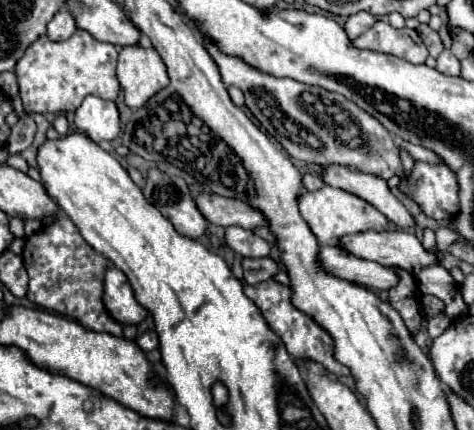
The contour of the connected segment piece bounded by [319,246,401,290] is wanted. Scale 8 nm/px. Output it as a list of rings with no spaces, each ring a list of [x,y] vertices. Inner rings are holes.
[[[321,246],[319,260],[323,260],[327,272],[377,290],[389,290],[401,280],[395,268],[375,264],[373,260],[363,260],[359,256],[351,256],[351,252],[343,248]]]

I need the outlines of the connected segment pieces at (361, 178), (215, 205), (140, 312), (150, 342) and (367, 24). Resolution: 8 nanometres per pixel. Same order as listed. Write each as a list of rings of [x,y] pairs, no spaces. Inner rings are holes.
[[[327,166],[325,168],[325,176],[323,180],[333,186],[333,188],[341,188],[349,194],[355,194],[363,200],[367,200],[371,206],[375,206],[381,214],[387,216],[387,220],[391,220],[395,226],[409,230],[415,226],[415,218],[411,216],[411,212],[389,192],[387,182],[379,176],[373,174],[361,174],[361,172],[351,172],[343,166]]]
[[[197,194],[193,196],[199,212],[217,226],[241,226],[245,230],[251,230],[255,226],[267,224],[261,212],[253,210],[247,202],[217,196],[217,194]]]
[[[111,266],[104,276],[103,302],[113,320],[123,326],[139,324],[145,320],[147,310],[135,300],[127,276]]]
[[[145,332],[145,334],[141,334],[141,336],[137,338],[137,344],[139,344],[141,350],[151,352],[151,350],[155,350],[155,348],[159,346],[159,338],[157,338],[155,332]]]
[[[357,12],[357,14],[351,14],[345,22],[345,32],[349,38],[357,38],[359,34],[363,34],[367,28],[371,28],[371,24],[375,24],[375,16],[369,14],[369,12]]]

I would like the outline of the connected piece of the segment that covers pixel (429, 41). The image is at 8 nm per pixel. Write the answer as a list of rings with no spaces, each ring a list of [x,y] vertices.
[[[421,24],[421,26],[417,28],[417,32],[419,32],[419,36],[421,36],[423,44],[427,46],[429,54],[431,54],[433,58],[437,58],[437,56],[439,56],[439,52],[442,52],[443,48],[443,43],[440,35],[437,34],[435,30],[431,30],[427,24]]]

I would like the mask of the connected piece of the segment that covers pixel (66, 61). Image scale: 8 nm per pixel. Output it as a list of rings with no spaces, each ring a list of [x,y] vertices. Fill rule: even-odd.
[[[77,30],[69,40],[63,42],[53,42],[47,36],[39,36],[39,40],[25,52],[25,56],[15,66],[19,94],[25,110],[29,114],[75,112],[83,98],[89,94],[105,100],[115,100],[121,88],[115,76],[117,56],[119,52],[113,44],[103,44],[95,40],[87,30]]]

